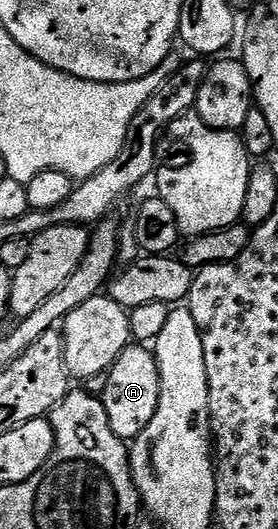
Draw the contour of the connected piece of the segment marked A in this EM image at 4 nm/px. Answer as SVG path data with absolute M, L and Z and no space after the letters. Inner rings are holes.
M131 344L120 352L120 356L110 366L105 375L106 387L100 390L104 404L104 412L108 412L108 424L112 424L112 432L123 440L133 440L152 424L152 416L156 416L156 408L160 400L160 372L158 362L154 358L153 349L142 344Z

